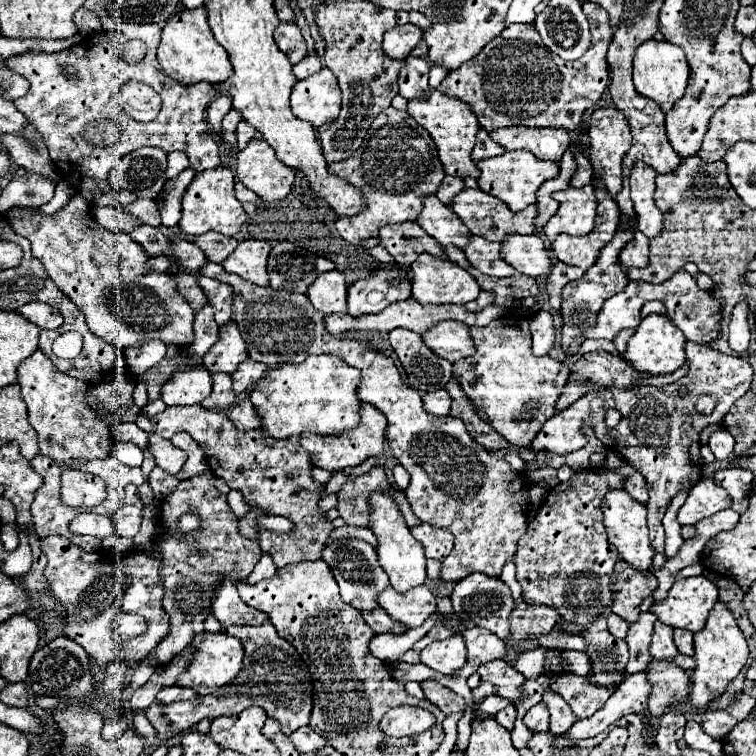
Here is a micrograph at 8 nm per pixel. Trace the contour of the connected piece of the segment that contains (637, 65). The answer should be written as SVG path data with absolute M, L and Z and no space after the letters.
M644 41L640 45L640 49L636 49L634 53L634 85L636 91L656 103L674 103L678 101L684 91L686 91L686 83L690 77L690 67L688 61L684 57L684 51L678 45L672 45L668 41Z

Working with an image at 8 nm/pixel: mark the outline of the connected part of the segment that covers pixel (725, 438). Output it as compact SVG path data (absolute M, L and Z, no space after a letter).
M722 427L722 429L718 429L710 435L708 445L710 445L710 449L712 449L712 453L718 461L720 459L730 459L732 451L734 451L734 437Z

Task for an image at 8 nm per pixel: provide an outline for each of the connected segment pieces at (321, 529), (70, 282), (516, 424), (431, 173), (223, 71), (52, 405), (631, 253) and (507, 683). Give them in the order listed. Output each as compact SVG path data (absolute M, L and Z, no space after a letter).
M202 405L166 407L164 413L152 417L152 423L154 431L164 439L170 439L178 431L186 431L206 453L208 467L214 475L222 477L230 489L240 491L250 507L260 505L260 509L268 515L282 515L294 523L292 533L277 535L266 529L259 532L259 545L262 551L270 553L276 567L320 559L320 551L334 525L332 521L326 521L326 513L318 509L318 501L322 499L326 485L314 481L310 453L302 449L298 435L288 439L272 439L262 435L262 429L244 433L232 425L224 411L208 411Z
M76 193L68 201L68 205L64 205L54 215L46 216L30 209L14 207L8 211L8 219L18 235L30 239L32 255L44 263L48 275L54 279L58 289L82 309L86 325L96 337L118 349L134 347L140 339L160 339L178 347L190 345L194 341L194 311L188 301L178 293L176 275L154 273L148 267L148 255L144 253L142 245L138 245L128 233L116 233L98 225L96 219L92 219L90 205L86 205L86 199L80 193Z
M502 317L486 327L470 327L476 353L454 363L454 377L466 397L496 433L514 447L530 447L544 421L554 415L560 391L568 383L570 369L544 355L534 357L530 347L530 329L526 317Z
M394 107L384 109L372 121L366 141L362 141L350 159L328 165L330 173L348 179L354 187L364 191L364 199L368 201L368 207L360 215L336 219L340 235L358 245L358 241L370 237L370 233L388 223L414 221L422 211L424 197L434 195L444 179L444 169L436 155L436 145L428 131L420 127L406 111L398 111Z
M198 7L194 11L182 11L174 13L164 29L162 29L162 39L158 47L158 61L162 69L178 83L182 85L194 85L200 81L208 83L224 83L232 75L232 65L228 59L228 53L222 45L216 43L210 27L208 27L208 11L206 7Z
M38 349L34 355L18 365L18 383L22 387L22 399L28 407L30 425L38 433L38 445L42 455L48 455L58 463L94 457L104 459L112 455L112 431L98 417L98 413L90 411L84 403L84 395L88 389L84 381L78 381L58 371L54 363Z
M636 229L634 239L620 253L622 265L628 267L646 267L648 265L648 239Z
M490 661L486 665L482 665L482 669L478 669L482 681L492 683L500 697L510 699L512 703L520 701L520 693L522 693L522 683L526 681L520 673L516 673L508 663L504 661Z

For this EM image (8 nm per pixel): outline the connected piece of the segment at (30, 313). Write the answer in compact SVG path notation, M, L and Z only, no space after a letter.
M26 303L16 311L30 323L34 323L38 329L58 329L62 325L62 315L58 313L58 309L46 303Z

